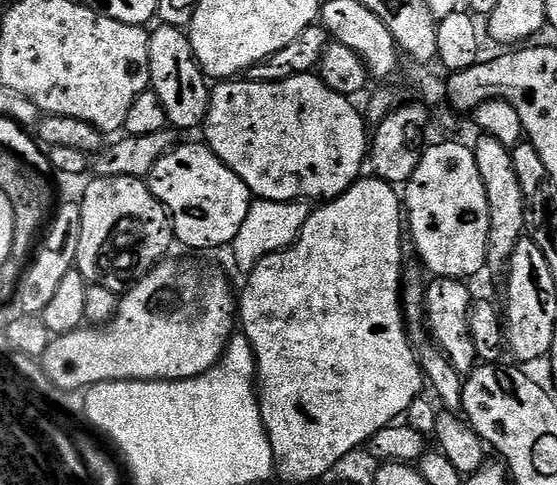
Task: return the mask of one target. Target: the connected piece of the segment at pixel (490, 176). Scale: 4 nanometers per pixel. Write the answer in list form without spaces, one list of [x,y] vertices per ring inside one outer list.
[[[483,136],[479,143],[474,143],[477,172],[485,184],[485,194],[489,196],[489,244],[487,245],[488,271],[502,275],[510,267],[511,257],[520,238],[525,234],[525,196],[521,192],[521,180],[513,172],[511,150],[497,140]]]

